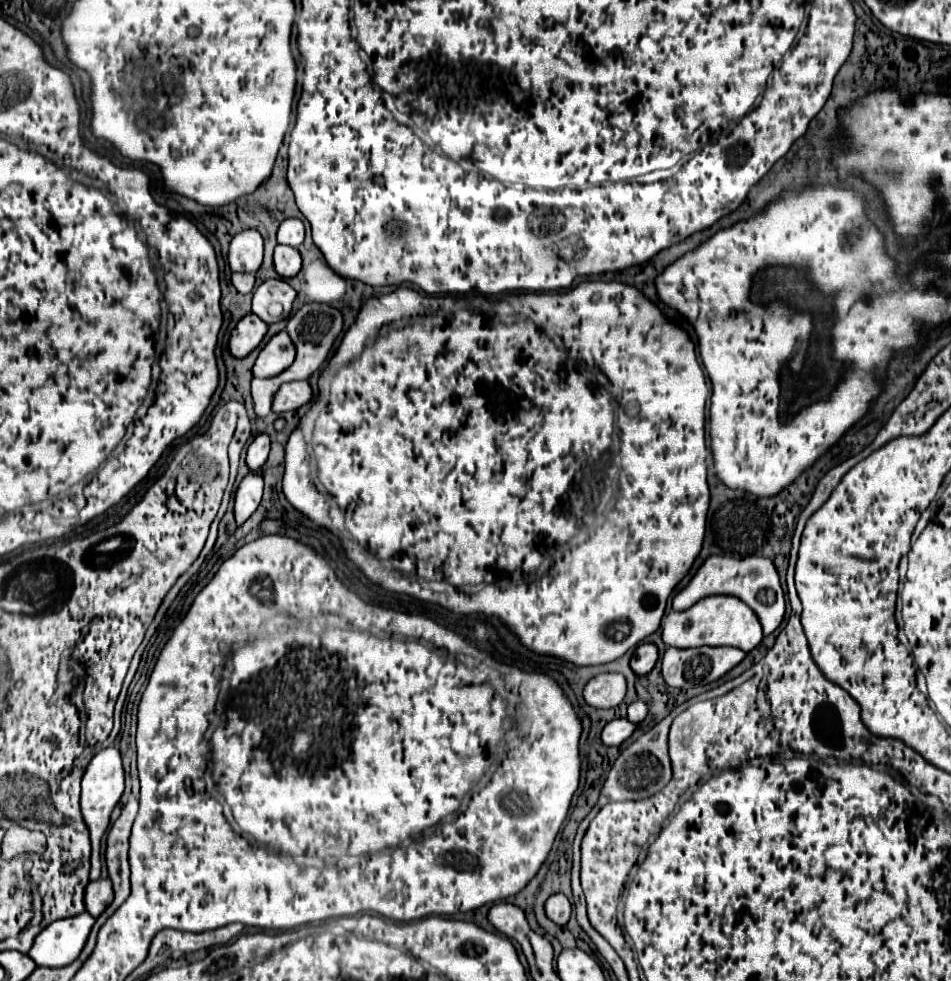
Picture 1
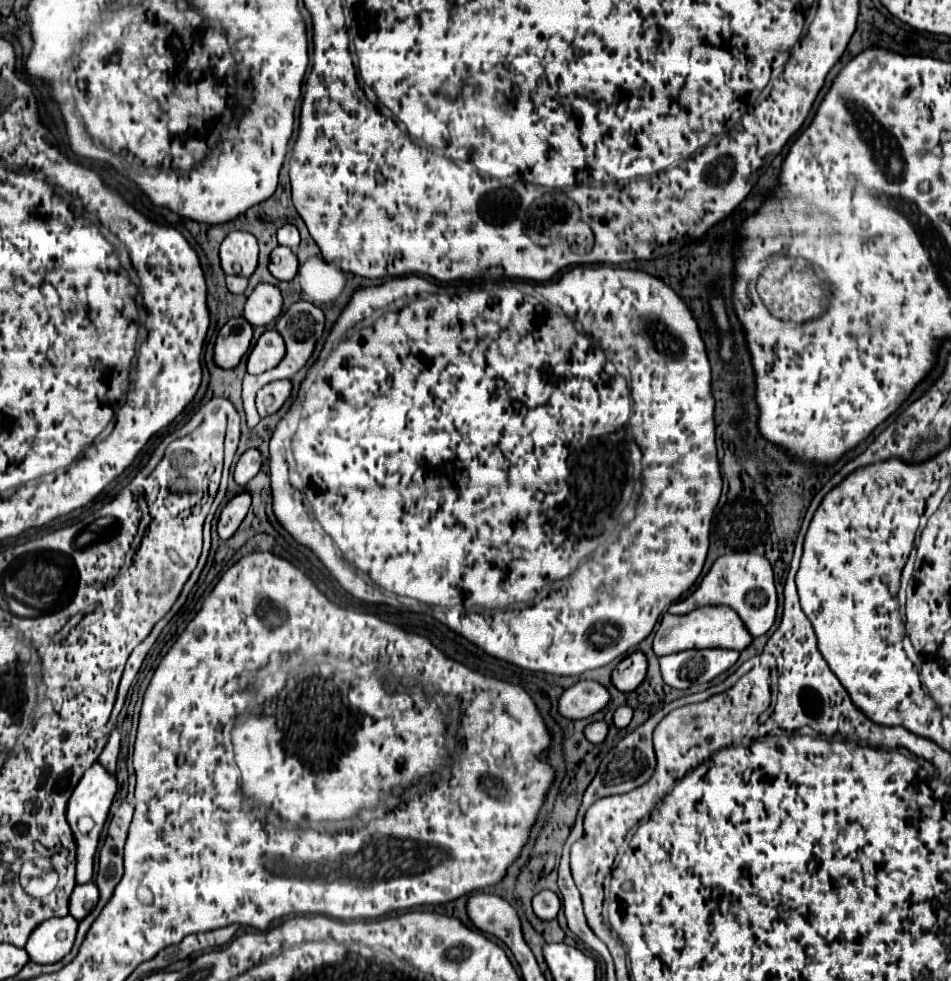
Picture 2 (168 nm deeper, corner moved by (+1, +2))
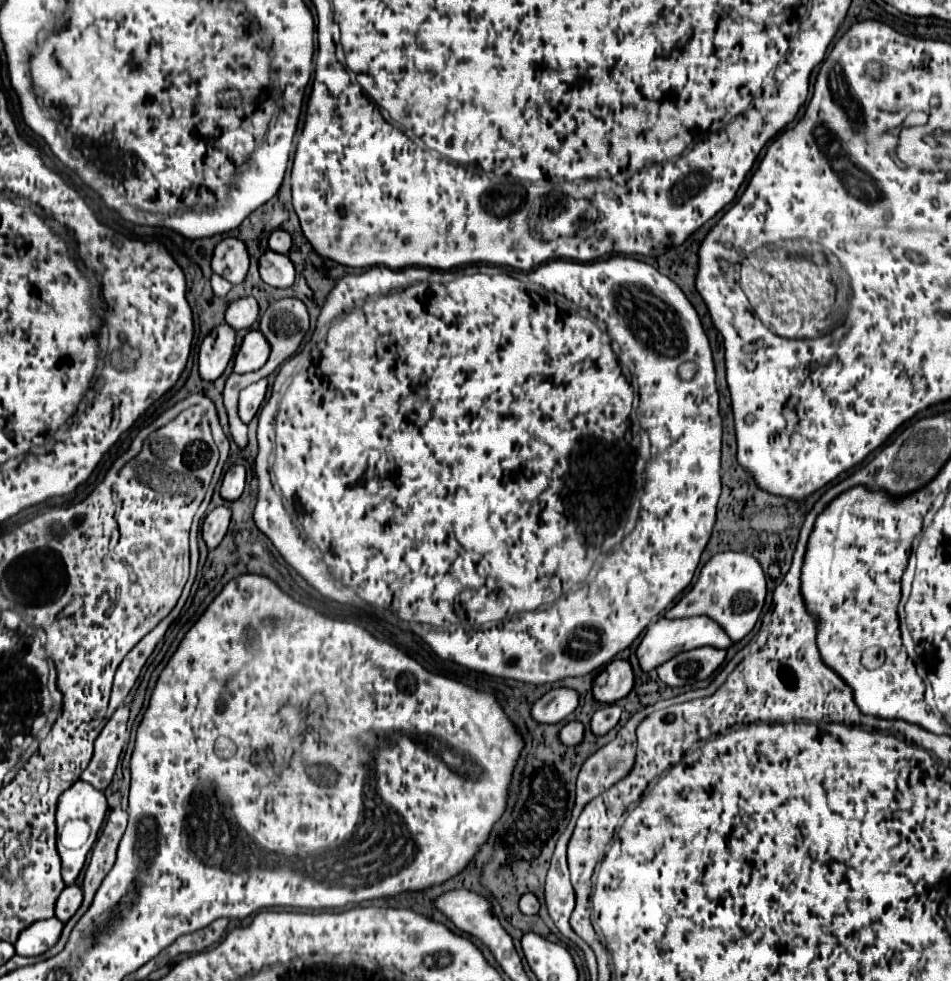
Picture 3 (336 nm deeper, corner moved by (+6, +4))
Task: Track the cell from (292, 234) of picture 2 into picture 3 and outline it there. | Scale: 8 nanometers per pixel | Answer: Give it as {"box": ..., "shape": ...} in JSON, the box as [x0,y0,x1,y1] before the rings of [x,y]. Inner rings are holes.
{"box":[268,230,292,254],"shape":[[[274,230],[270,240],[268,240],[268,246],[270,246],[270,250],[274,250],[278,254],[288,254],[288,250],[292,246],[292,238],[284,230]]]}

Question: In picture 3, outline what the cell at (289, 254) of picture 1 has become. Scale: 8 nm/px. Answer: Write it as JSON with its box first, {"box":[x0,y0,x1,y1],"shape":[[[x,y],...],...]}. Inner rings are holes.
{"box":[260,250,294,288],"shape":[[[268,250],[260,258],[260,276],[266,284],[274,288],[290,288],[294,284],[294,264],[286,254],[276,254]]]}

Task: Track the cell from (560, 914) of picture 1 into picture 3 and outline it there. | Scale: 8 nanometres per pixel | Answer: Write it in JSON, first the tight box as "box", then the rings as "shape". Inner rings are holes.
{"box":[518,894,540,914],"shape":[[[524,894],[522,898],[520,898],[520,902],[518,902],[518,908],[520,908],[520,912],[522,914],[538,914],[538,908],[540,908],[540,902],[538,902],[538,898],[534,896],[534,894]]]}

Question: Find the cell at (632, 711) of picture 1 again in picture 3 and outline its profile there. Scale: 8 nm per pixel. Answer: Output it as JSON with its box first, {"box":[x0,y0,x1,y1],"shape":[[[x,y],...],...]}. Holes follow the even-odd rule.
{"box":[590,704,620,736],"shape":[[[608,704],[608,706],[602,706],[598,712],[594,712],[592,716],[592,722],[590,722],[590,730],[594,736],[604,736],[608,730],[612,730],[618,720],[620,720],[620,706],[618,704]]]}

